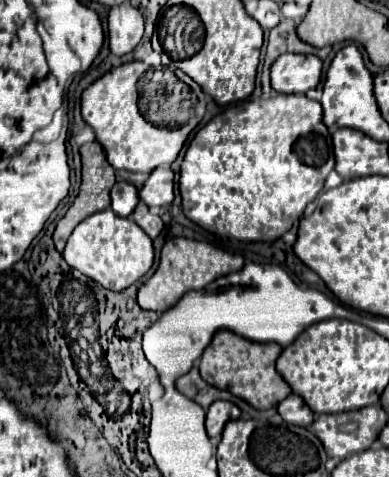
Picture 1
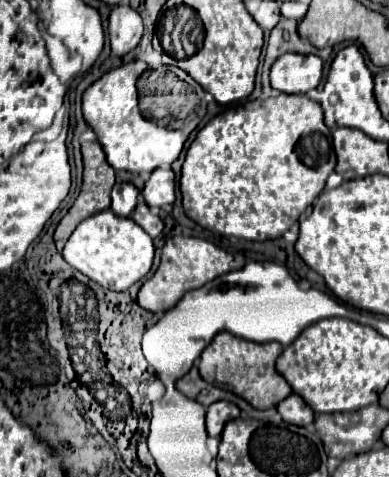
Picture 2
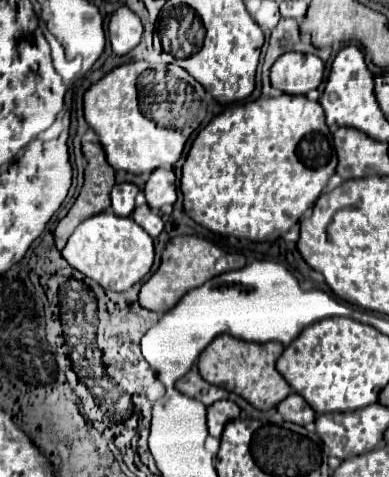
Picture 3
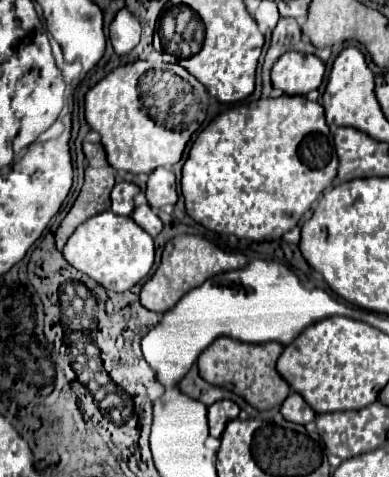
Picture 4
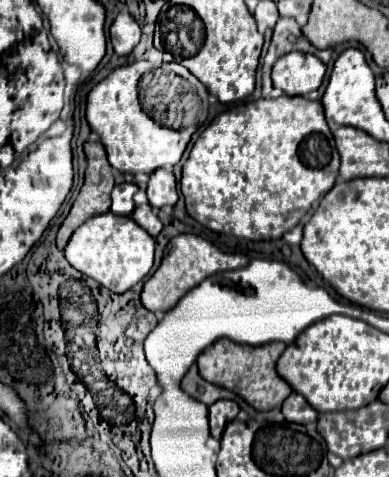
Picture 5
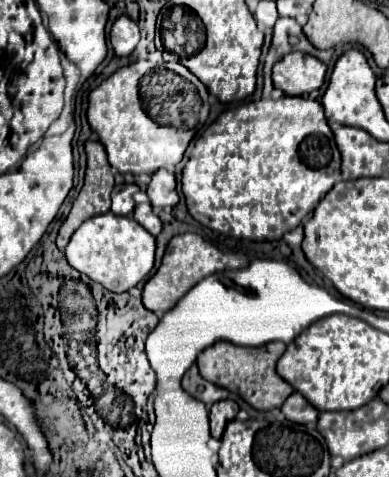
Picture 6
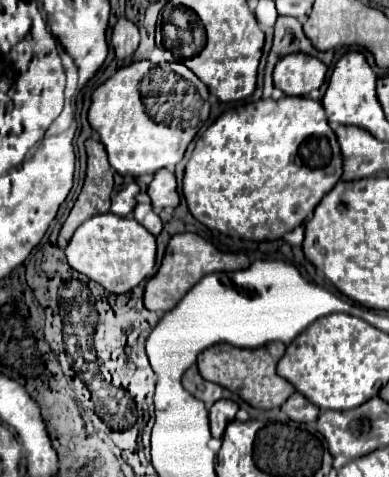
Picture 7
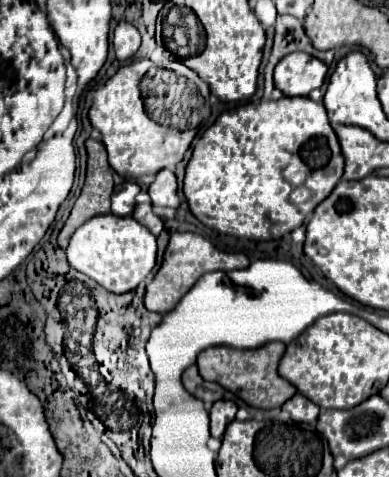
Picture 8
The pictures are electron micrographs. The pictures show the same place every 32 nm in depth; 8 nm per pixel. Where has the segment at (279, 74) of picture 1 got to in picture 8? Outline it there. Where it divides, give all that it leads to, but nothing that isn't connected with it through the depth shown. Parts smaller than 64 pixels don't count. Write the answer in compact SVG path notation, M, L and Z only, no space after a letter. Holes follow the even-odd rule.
M304 52L284 56L274 68L274 86L286 96L308 96L310 90L324 84L328 66Z

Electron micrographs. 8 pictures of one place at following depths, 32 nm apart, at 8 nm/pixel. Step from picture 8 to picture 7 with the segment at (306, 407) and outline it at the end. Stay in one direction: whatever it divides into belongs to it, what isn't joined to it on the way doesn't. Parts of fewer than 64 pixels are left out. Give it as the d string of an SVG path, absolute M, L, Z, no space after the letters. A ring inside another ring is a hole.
M294 392L294 394L282 404L282 412L286 412L286 416L288 416L291 421L308 424L308 422L316 422L320 410L318 410L314 404L310 404L300 392Z

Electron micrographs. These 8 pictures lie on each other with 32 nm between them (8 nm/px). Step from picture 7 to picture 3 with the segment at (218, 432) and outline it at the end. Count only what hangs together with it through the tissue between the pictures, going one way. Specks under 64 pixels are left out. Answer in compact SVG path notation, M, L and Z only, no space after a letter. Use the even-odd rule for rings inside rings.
M220 400L212 406L208 406L208 432L210 432L210 436L220 438L224 426L230 420L238 418L238 414L240 414L240 408L230 400Z

